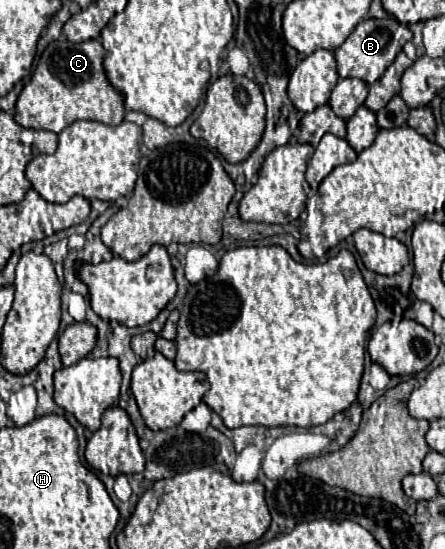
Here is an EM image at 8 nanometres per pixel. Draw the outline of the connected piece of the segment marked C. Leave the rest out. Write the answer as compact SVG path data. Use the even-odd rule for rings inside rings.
M68 39L52 41L32 75L28 87L22 89L16 101L16 121L28 129L46 129L60 133L74 121L90 119L106 125L120 125L124 119L124 99L108 83L102 59L106 51L100 41L90 39L84 43L70 43Z

